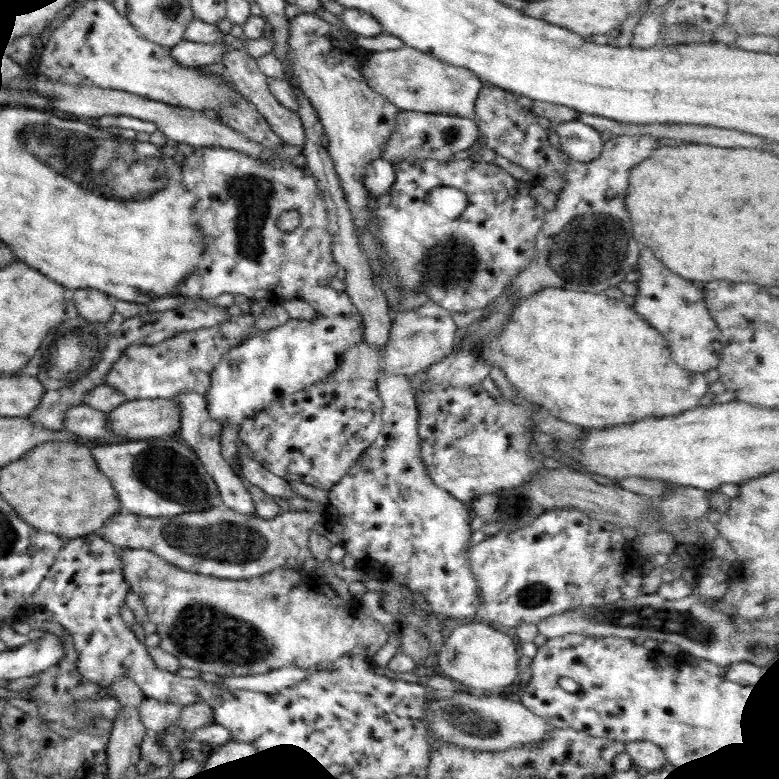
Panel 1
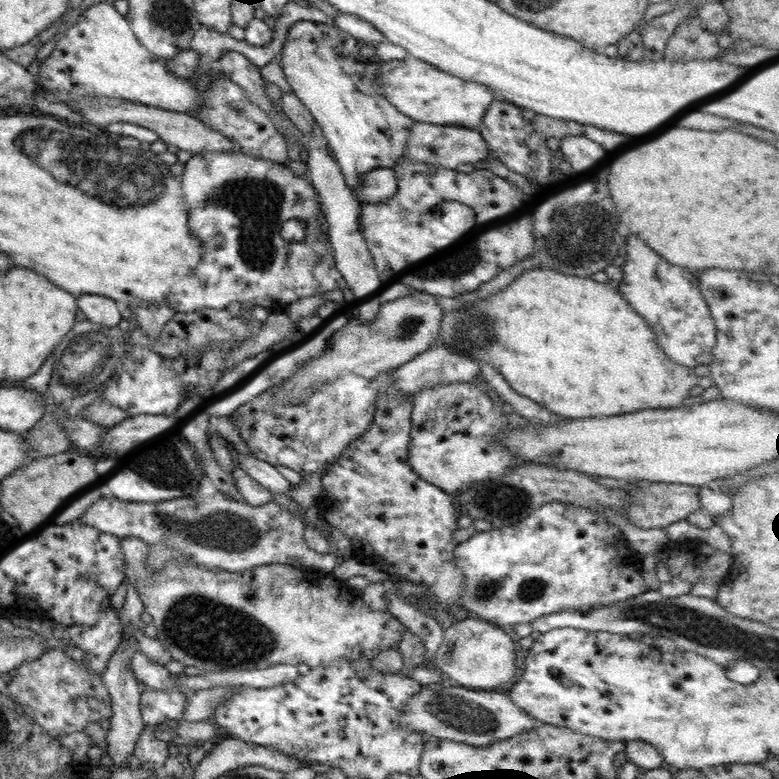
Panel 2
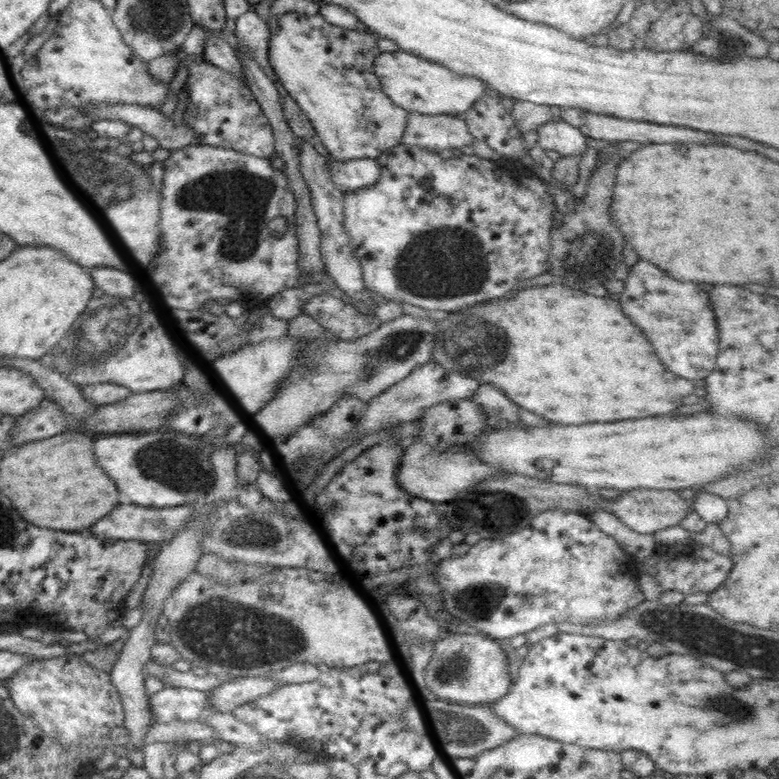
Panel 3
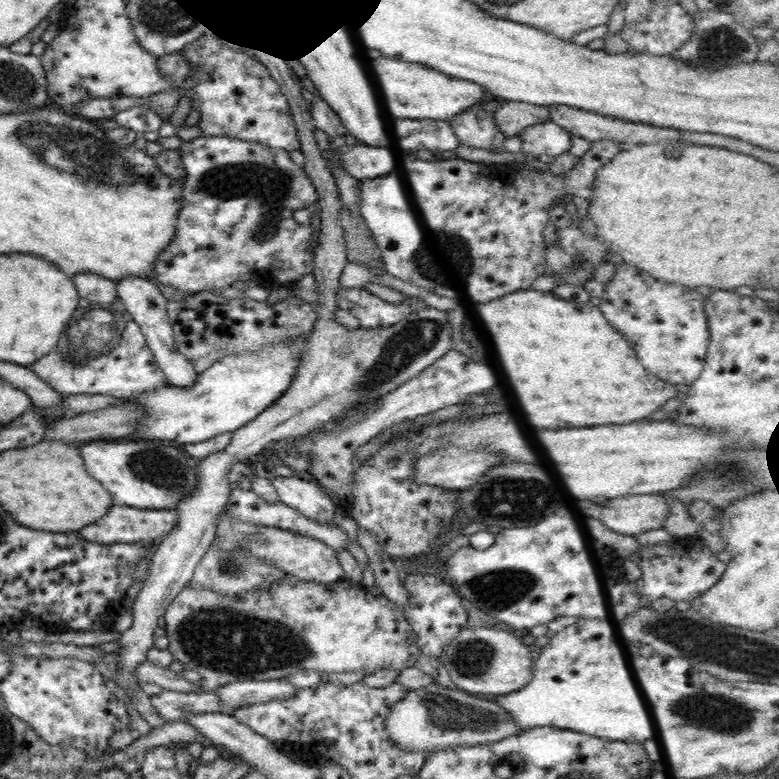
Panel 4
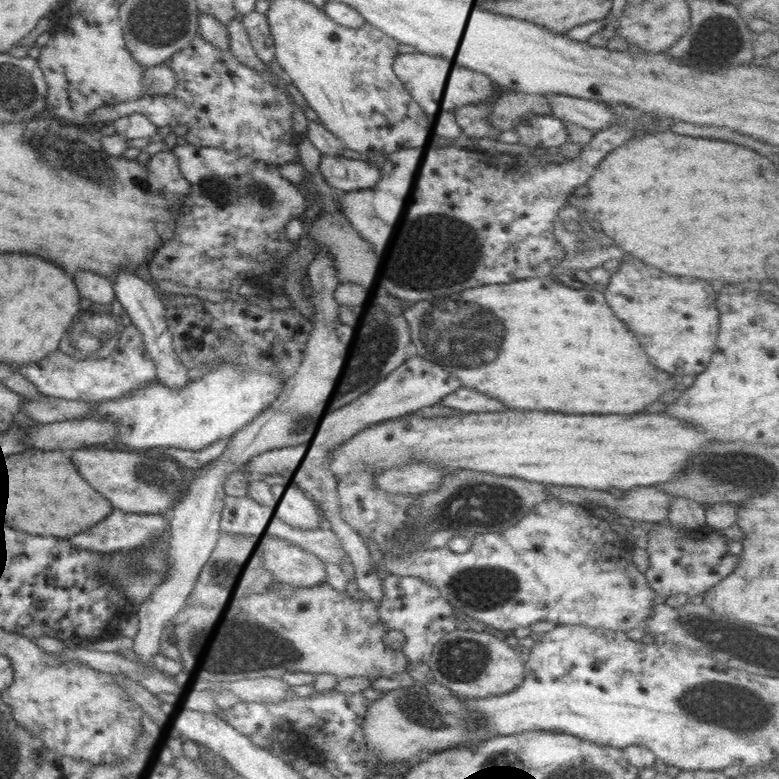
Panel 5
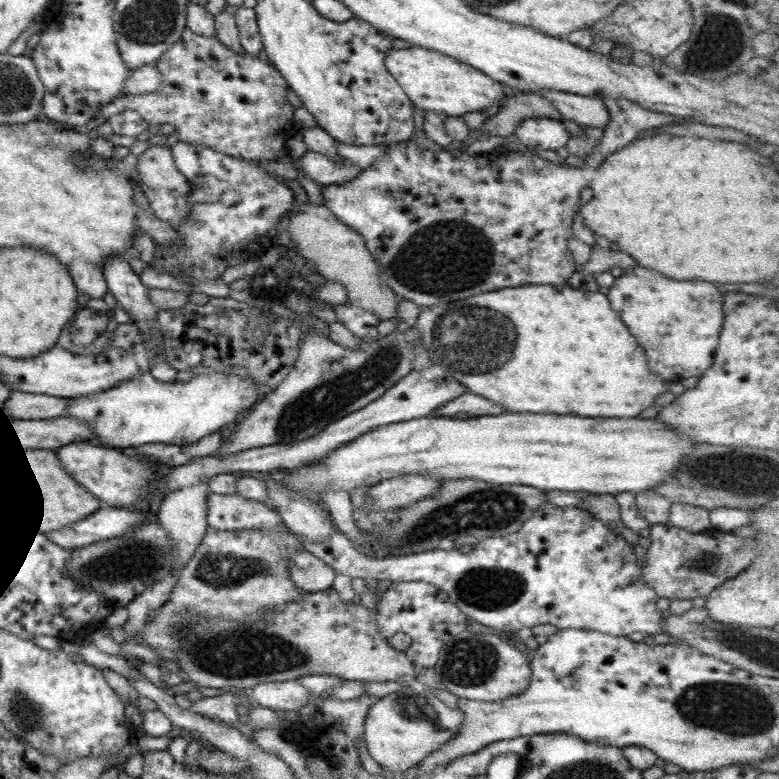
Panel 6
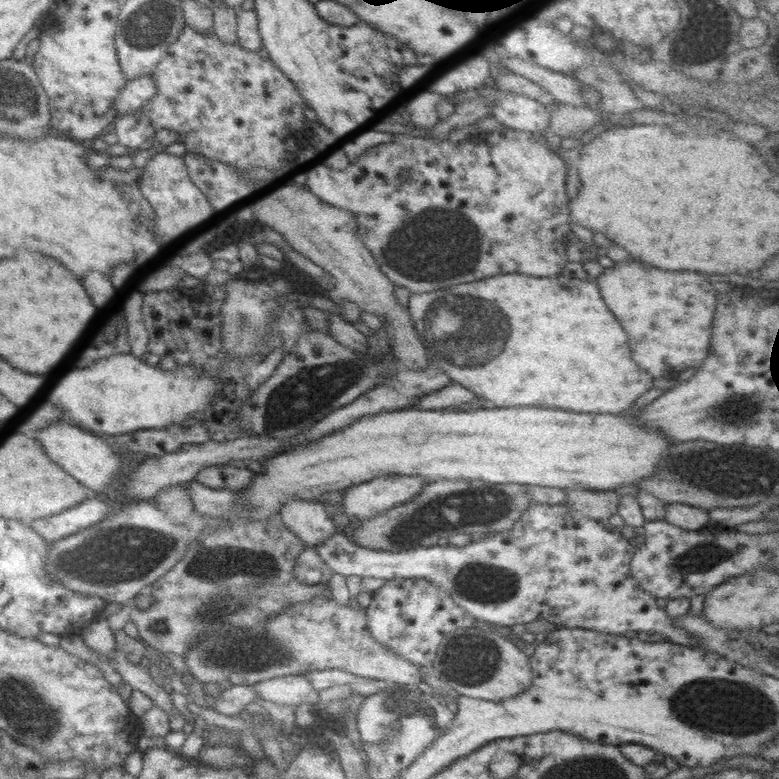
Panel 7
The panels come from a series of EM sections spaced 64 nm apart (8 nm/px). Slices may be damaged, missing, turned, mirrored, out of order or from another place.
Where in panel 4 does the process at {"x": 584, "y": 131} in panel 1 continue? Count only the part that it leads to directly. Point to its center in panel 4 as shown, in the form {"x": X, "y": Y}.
{"x": 546, "y": 139}

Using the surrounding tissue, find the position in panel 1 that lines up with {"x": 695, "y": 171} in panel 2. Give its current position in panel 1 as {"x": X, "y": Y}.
{"x": 705, "y": 187}

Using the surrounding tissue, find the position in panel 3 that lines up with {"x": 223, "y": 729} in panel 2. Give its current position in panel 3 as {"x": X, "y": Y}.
{"x": 236, "y": 728}

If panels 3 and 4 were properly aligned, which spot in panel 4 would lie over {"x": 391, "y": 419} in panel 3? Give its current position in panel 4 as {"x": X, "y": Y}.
{"x": 417, "y": 406}

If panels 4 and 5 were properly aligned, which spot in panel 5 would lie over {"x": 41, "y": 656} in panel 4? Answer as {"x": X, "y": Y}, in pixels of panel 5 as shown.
{"x": 51, "y": 663}

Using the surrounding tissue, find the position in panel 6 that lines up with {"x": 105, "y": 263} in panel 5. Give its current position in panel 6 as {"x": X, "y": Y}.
{"x": 101, "y": 261}

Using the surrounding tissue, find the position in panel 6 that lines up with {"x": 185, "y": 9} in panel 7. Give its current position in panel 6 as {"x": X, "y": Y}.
{"x": 182, "y": 6}

